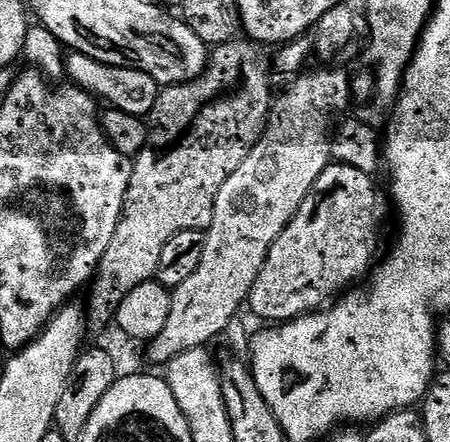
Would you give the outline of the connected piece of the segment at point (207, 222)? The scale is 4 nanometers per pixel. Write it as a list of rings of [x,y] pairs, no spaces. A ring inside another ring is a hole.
[[[252,42],[240,43],[215,45],[201,76],[192,83],[165,87],[148,113],[148,140],[134,157],[130,186],[124,199],[124,215],[118,222],[118,230],[114,230],[114,238],[110,238],[110,246],[106,246],[106,254],[102,254],[99,269],[90,284],[92,293],[88,296],[86,320],[91,327],[92,324],[96,328],[111,325],[126,294],[155,281],[158,262],[162,262],[162,250],[166,250],[166,242],[170,242],[174,234],[199,232],[210,227],[218,190],[222,190],[226,178],[230,178],[242,162],[246,162],[250,150],[262,138],[268,126],[268,114],[272,111],[274,92],[272,96],[269,73],[266,68],[264,73],[263,66],[256,61],[261,49]]]

